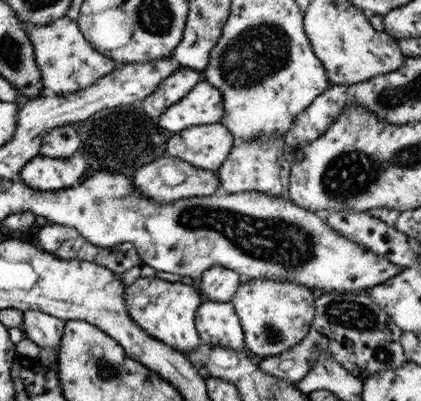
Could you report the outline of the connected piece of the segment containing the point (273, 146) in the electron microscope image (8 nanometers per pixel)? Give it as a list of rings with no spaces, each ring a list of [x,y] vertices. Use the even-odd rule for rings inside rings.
[[[284,136],[264,138],[264,140],[243,141],[229,150],[227,158],[221,162],[218,170],[218,192],[237,193],[257,191],[269,193],[278,197],[285,196],[289,186],[289,166],[285,160]]]

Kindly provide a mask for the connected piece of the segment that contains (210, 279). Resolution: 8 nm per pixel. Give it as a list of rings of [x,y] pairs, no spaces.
[[[211,266],[201,274],[198,290],[204,300],[227,302],[239,285],[239,275],[236,272],[221,266]]]

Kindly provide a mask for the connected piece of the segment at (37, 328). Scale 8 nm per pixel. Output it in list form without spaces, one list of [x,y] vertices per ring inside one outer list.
[[[21,310],[22,333],[39,349],[50,348],[59,351],[64,330],[64,321],[39,310]]]

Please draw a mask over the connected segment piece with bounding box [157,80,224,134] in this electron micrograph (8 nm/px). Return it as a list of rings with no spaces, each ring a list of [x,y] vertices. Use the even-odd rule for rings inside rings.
[[[201,80],[181,100],[157,116],[158,124],[175,134],[195,125],[219,123],[223,110],[221,91]]]

